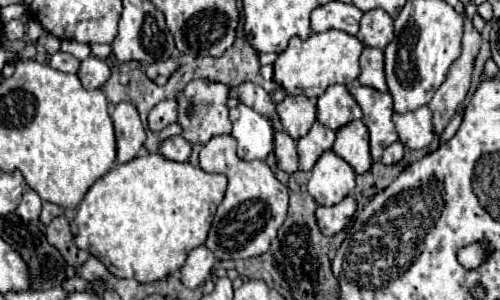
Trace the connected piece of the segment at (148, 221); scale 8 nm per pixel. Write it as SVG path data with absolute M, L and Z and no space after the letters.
M160 152L116 164L108 174L98 178L76 208L72 222L74 242L82 250L96 256L116 278L134 278L142 284L156 282L182 268L192 248L204 244L212 226L214 212L226 192L226 176L204 172L190 162L166 160Z

